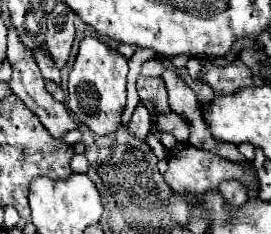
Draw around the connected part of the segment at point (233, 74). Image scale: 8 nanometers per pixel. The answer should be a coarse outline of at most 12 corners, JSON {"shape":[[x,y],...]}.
{"shape":[[239,59],[227,67],[203,63],[201,79],[221,95],[255,87]]}

